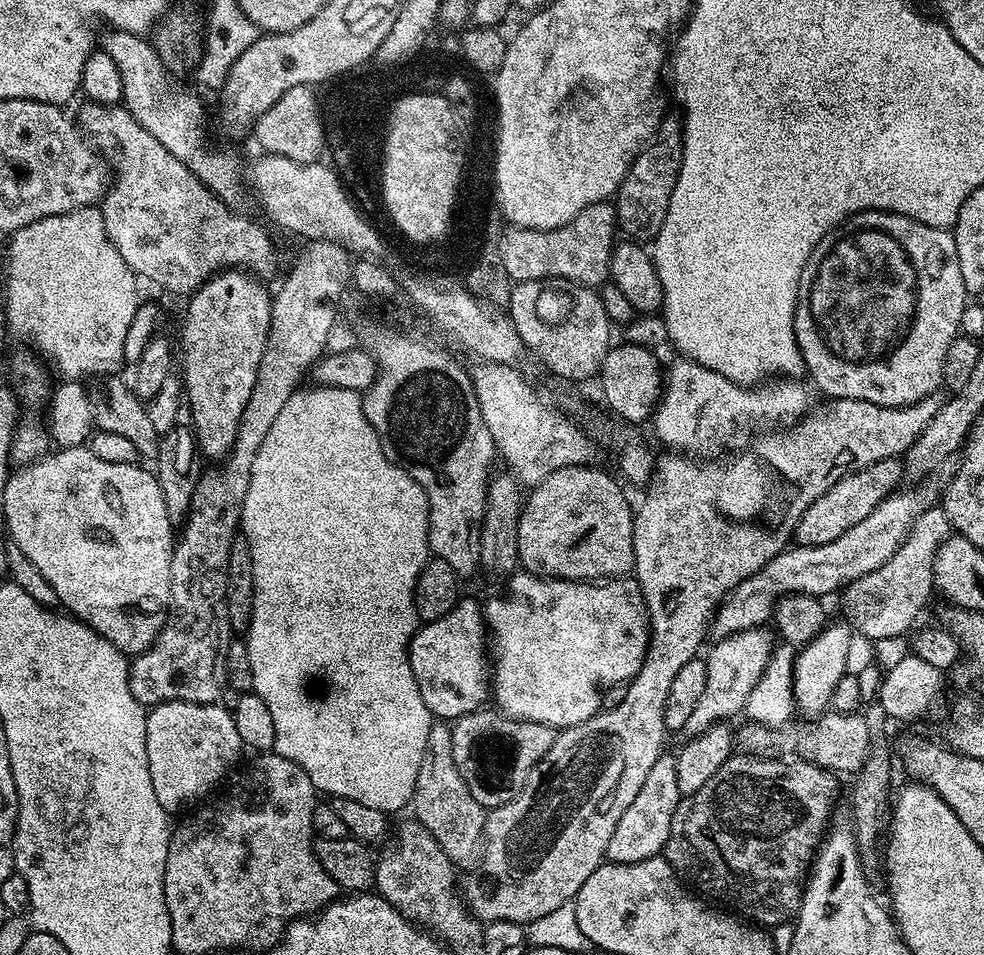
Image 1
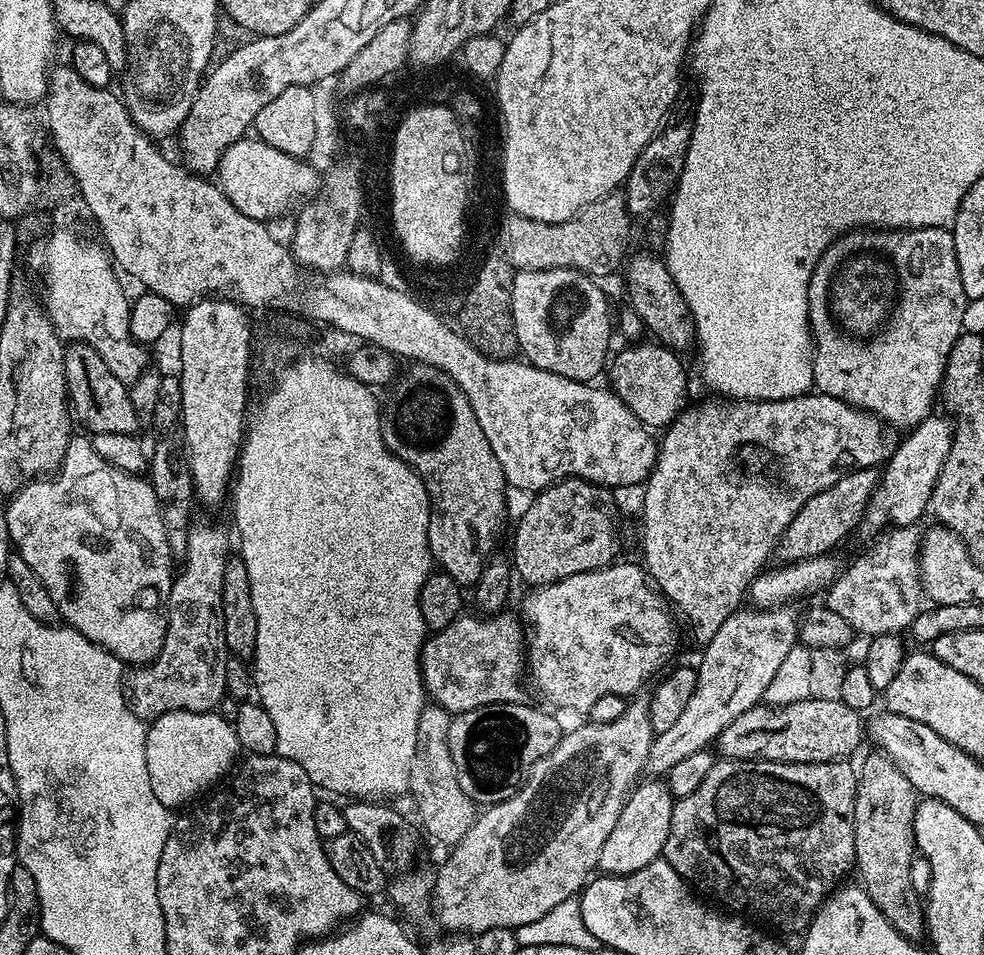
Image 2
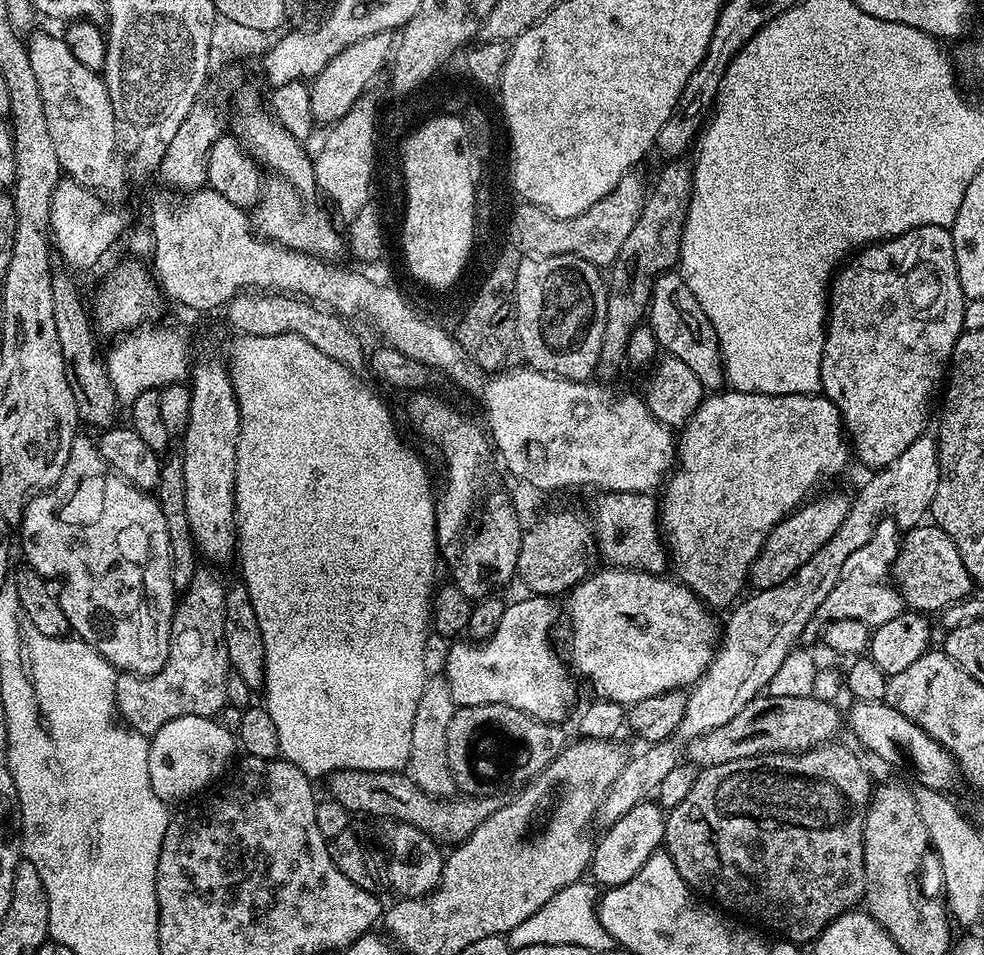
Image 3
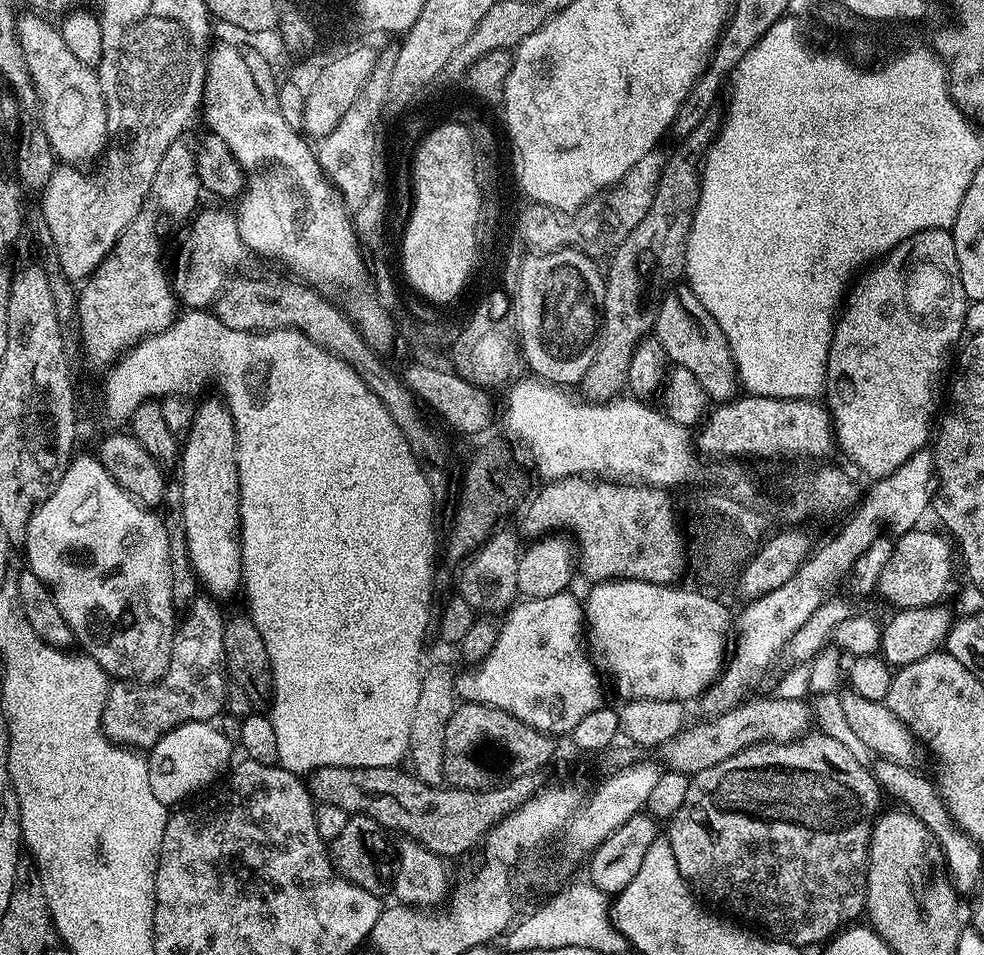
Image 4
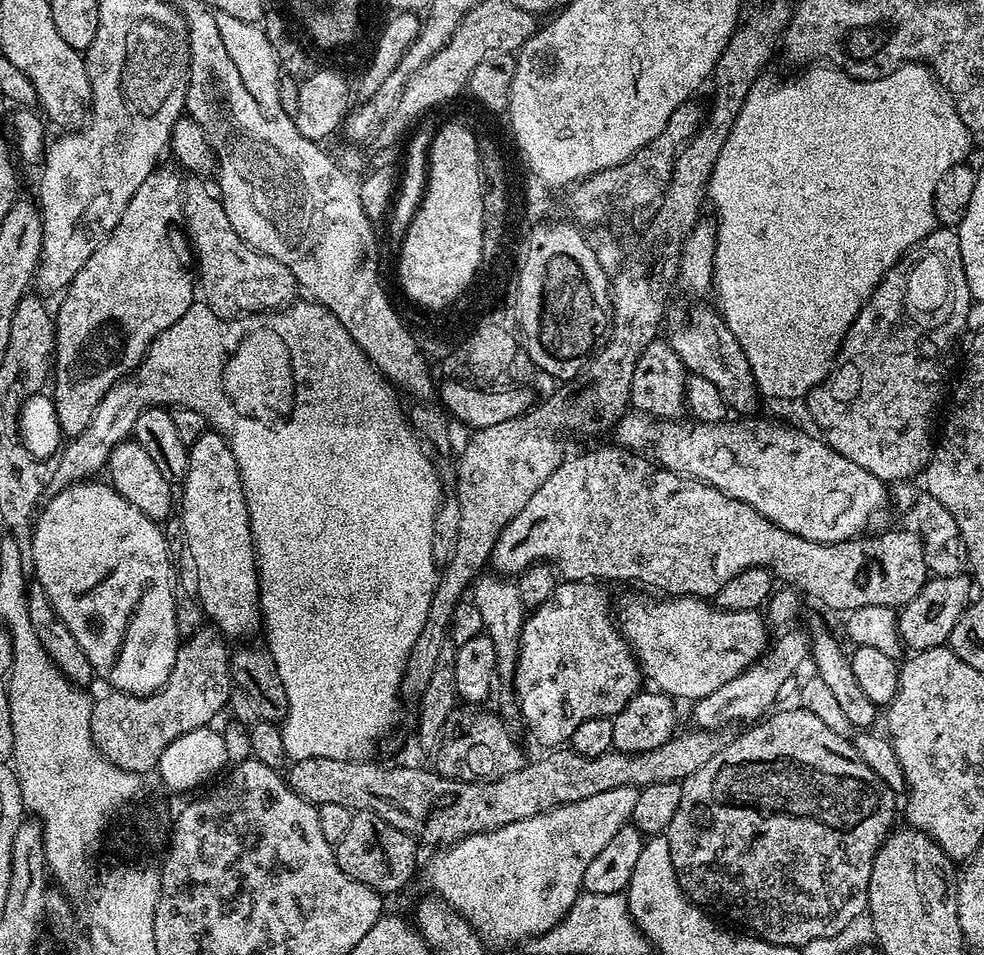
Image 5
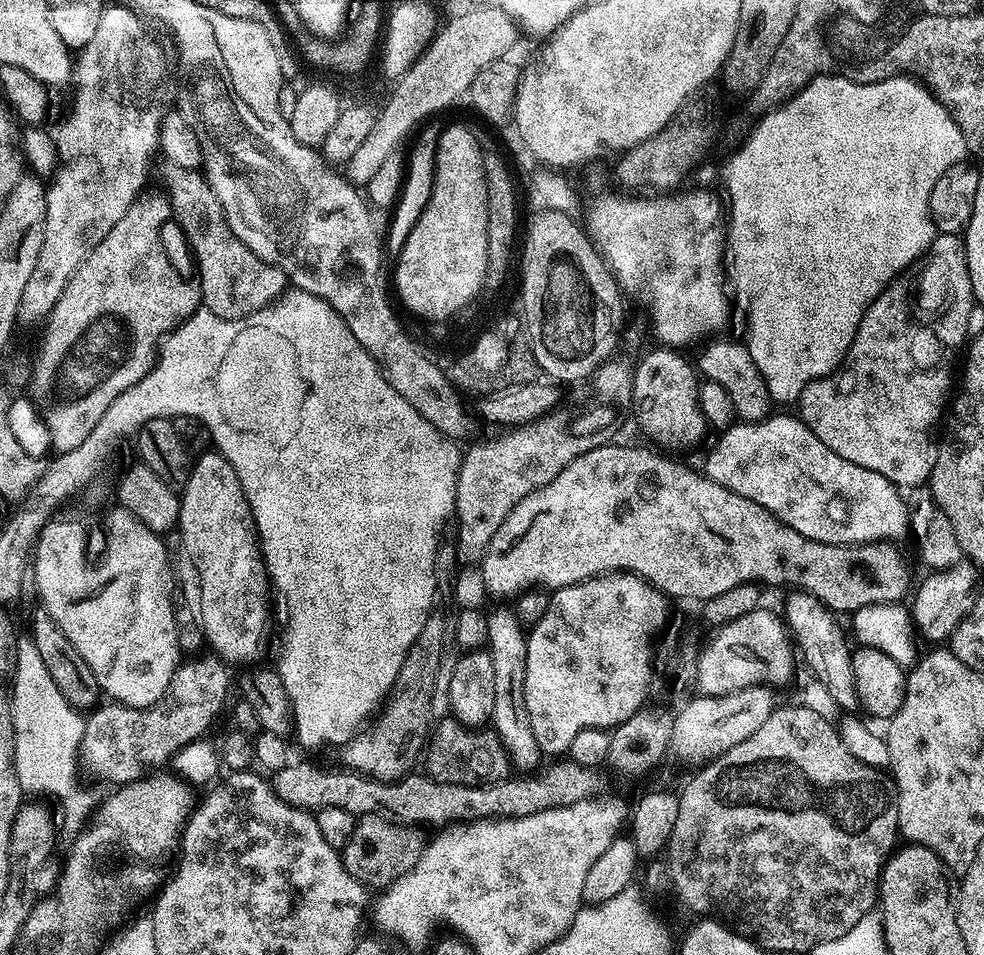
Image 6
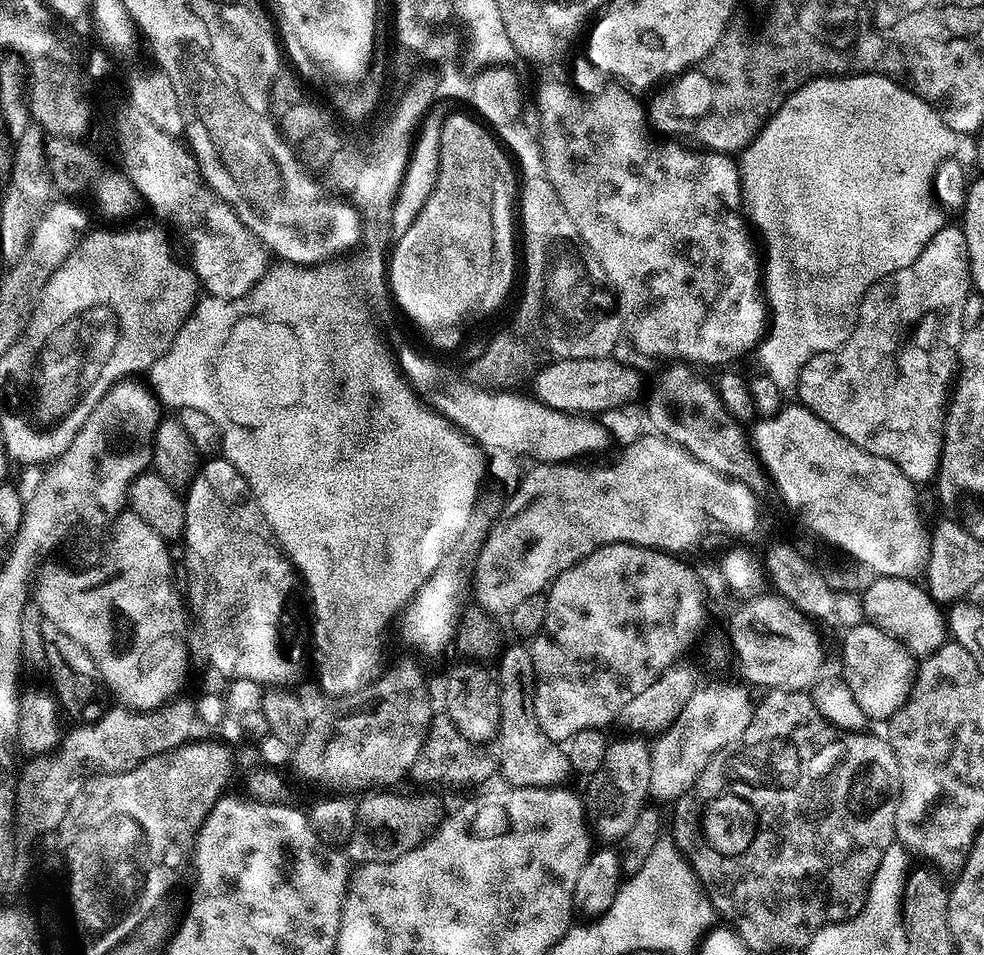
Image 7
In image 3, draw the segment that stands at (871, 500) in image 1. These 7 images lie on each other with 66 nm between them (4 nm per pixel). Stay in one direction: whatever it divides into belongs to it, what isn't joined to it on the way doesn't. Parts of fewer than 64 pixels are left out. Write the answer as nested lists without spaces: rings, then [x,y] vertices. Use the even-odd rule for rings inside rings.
[[[847,495],[820,496],[817,500],[811,500],[801,504],[796,511],[779,520],[768,531],[758,558],[752,563],[752,568],[748,572],[747,583],[751,587],[753,584],[753,589],[766,589],[789,580],[799,568],[810,562],[810,558],[814,558],[814,554],[818,554],[822,546],[826,546],[826,542],[830,542],[830,538],[834,538],[834,534],[838,534],[842,522],[846,522],[850,505]]]

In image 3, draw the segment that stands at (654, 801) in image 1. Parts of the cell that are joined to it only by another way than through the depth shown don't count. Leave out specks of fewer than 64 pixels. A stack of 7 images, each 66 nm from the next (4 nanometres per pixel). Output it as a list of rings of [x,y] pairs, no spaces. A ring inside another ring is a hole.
[[[647,799],[634,806],[634,810],[626,810],[622,818],[607,825],[603,829],[604,837],[597,839],[592,849],[591,879],[597,885],[604,884],[605,889],[622,886],[622,882],[630,882],[630,878],[634,878],[634,874],[638,874],[638,870],[642,870],[642,866],[646,866],[653,853],[663,845],[665,819],[665,809],[659,803]]]

